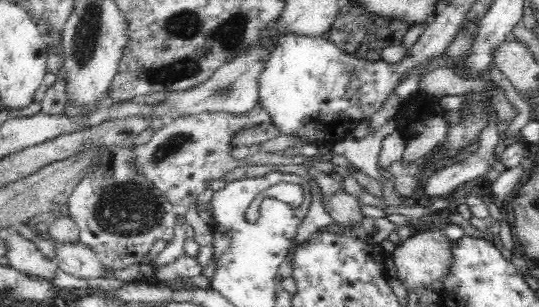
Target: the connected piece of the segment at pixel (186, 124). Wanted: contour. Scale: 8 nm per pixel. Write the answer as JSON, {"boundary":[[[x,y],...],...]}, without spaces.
{"boundary":[[[259,103],[248,115],[235,116],[227,113],[202,112],[198,115],[182,116],[164,123],[148,143],[137,145],[136,167],[154,188],[162,192],[177,211],[187,209],[196,196],[215,179],[223,179],[228,171],[242,166],[304,165],[308,167],[313,157],[282,156],[279,153],[264,154],[257,145],[249,147],[245,158],[235,159],[228,155],[231,148],[230,139],[242,129],[266,123],[270,119],[269,112]]]}

